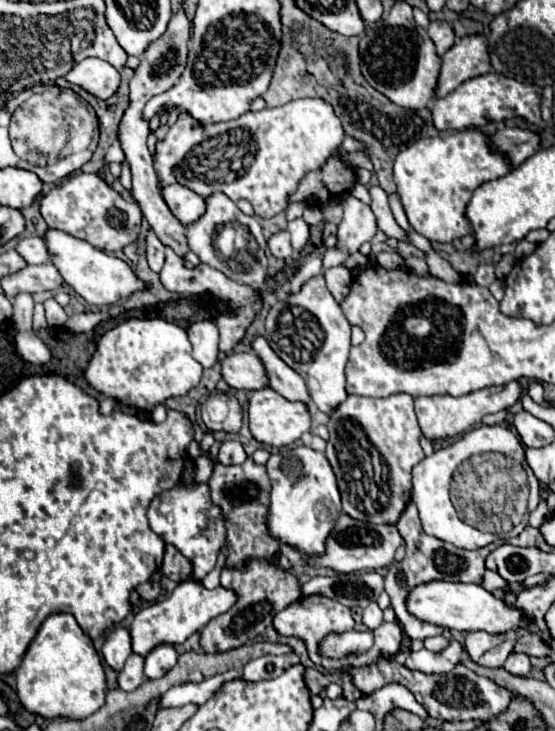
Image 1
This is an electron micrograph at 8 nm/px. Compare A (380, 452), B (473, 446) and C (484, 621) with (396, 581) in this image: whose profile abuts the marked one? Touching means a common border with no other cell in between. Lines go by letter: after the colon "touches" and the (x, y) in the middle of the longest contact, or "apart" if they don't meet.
A: touches (403, 511)
B: touches (441, 538)
C: touches (427, 582)

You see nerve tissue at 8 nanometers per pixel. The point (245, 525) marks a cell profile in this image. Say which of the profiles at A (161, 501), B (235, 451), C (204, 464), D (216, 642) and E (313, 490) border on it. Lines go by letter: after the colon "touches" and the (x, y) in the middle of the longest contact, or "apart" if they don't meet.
A: touches (220, 512)
B: touches (228, 464)
C: touches (211, 473)
D: touches (248, 561)
E: touches (267, 508)

